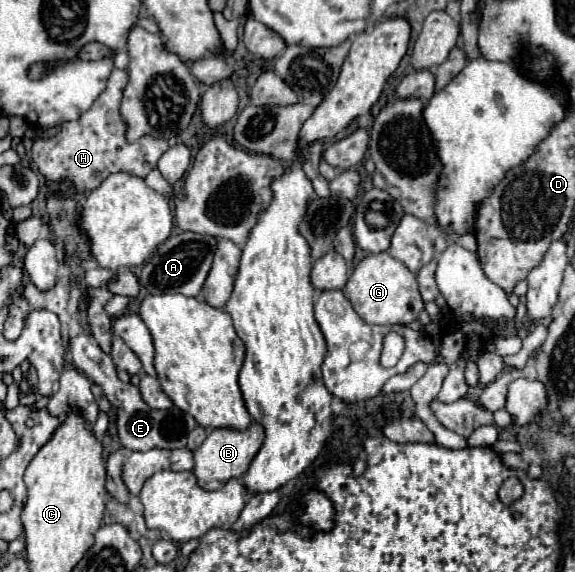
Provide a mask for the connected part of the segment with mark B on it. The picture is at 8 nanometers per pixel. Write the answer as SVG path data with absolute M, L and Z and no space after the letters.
M255 422L245 432L237 432L237 430L229 430L229 428L211 430L207 440L193 452L193 460L195 460L193 474L197 476L197 484L203 490L215 490L231 478L241 478L245 474L245 470L249 468L251 460L255 458L255 454L259 452L261 444L263 444L263 428Z

